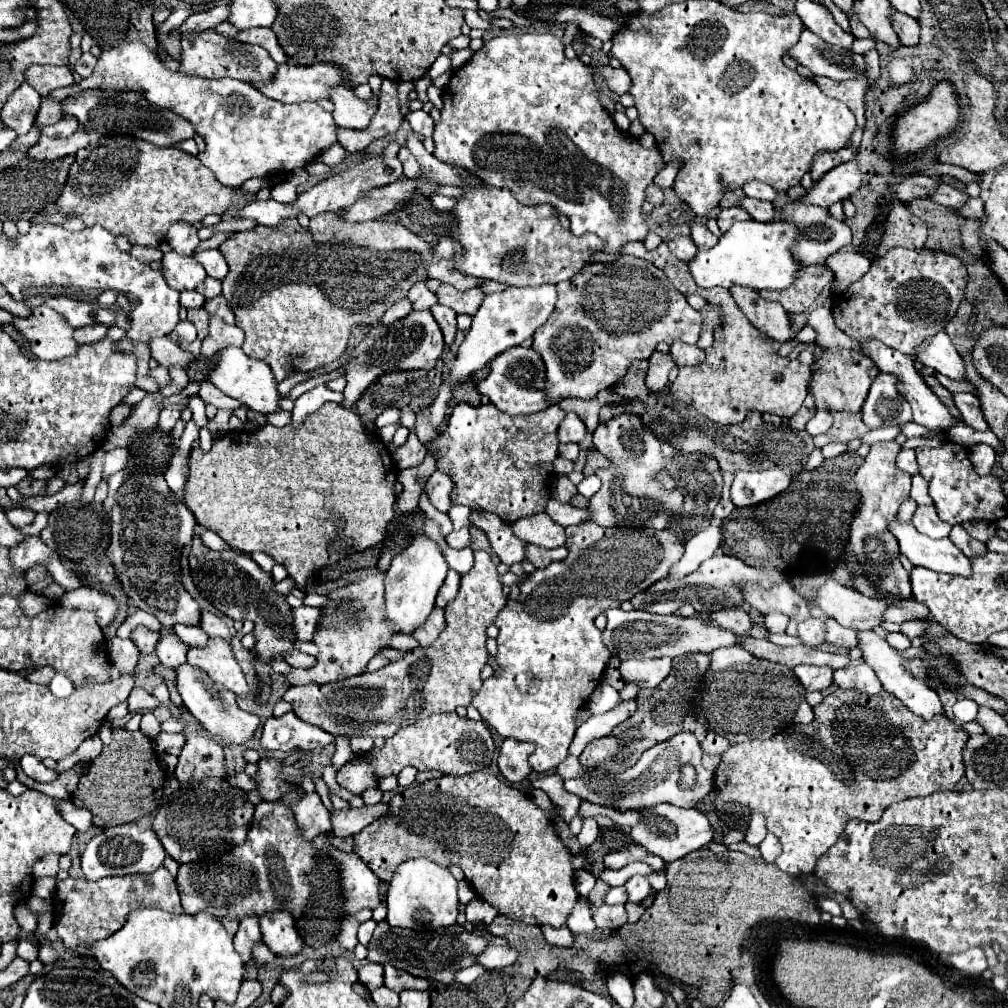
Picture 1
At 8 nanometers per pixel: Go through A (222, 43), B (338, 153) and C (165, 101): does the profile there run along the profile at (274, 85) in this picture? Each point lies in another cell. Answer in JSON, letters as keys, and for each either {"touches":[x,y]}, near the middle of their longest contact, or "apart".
{"A":{"touches":[268,80]},"B":"apart","C":{"touches":[279,100]}}

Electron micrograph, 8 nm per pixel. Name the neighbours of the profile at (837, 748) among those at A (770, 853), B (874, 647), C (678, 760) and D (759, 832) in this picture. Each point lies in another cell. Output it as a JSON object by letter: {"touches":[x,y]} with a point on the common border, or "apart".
{"A":{"touches":[780,844]},"B":{"touches":[909,708]},"C":{"touches":[711,788]},"D":{"touches":[750,818]}}

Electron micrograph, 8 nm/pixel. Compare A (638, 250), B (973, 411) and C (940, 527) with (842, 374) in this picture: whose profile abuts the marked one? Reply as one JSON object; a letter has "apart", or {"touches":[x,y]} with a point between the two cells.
{"A":{"touches":[810,382]},"B":"apart","C":"apart"}

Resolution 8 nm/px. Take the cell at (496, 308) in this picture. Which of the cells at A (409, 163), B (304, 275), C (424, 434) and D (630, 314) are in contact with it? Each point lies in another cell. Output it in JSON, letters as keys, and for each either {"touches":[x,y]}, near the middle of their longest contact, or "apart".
{"A":"apart","B":"apart","C":{"touches":[429,419]},"D":{"touches":[543,324]}}

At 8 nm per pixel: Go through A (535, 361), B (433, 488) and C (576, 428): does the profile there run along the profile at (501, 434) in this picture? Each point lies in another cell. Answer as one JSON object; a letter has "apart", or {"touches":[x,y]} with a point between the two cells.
{"A":{"touches":[519,414]},"B":{"touches":[451,481]},"C":{"touches":[558,427]}}

